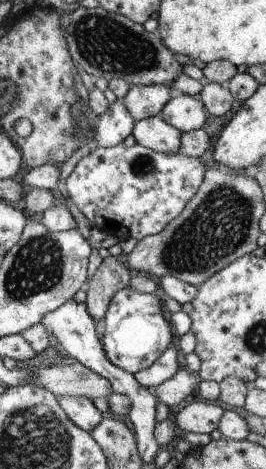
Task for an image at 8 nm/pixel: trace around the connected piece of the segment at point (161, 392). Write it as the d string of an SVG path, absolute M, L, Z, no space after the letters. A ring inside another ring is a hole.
M179 367L178 373L174 377L157 387L155 396L169 407L178 407L190 393L194 393L194 388L199 385L201 380L198 373L189 373L184 367Z

